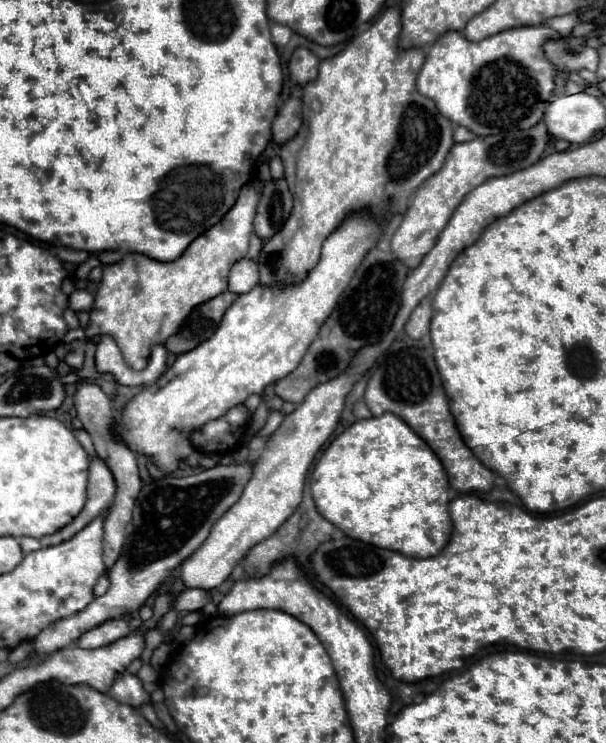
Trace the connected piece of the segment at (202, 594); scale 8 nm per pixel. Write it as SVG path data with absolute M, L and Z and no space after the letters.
M193 588L193 590L183 590L177 596L175 606L177 606L177 610L193 612L193 610L201 610L207 602L211 602L211 592L203 590L203 588Z

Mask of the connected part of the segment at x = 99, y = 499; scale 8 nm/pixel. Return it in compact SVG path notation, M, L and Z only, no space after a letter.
M91 458L89 466L89 486L87 486L87 502L93 506L93 518L97 518L115 496L115 480L111 470L99 458Z

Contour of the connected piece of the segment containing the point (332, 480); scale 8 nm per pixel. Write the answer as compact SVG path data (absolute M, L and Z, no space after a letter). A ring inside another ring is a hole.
M387 412L383 416L377 416L377 418L367 418L367 420L359 420L355 424L351 424L343 434L339 434L331 444L329 448L321 454L321 458L317 460L315 468L313 468L313 474L311 474L311 494L313 494L313 500L315 500L315 506L319 510L319 514L333 522L335 526L341 526L339 530L343 530L347 536L355 538L355 540L361 540L361 542L367 542L367 544L373 544L377 548L387 548L387 550L395 550L399 554L405 554L409 558L431 558L435 554L439 554L443 550L443 546L447 544L449 540L449 534L451 534L451 518L447 514L447 508L449 508L449 496L447 496L447 490L449 490L449 482L447 482L447 474L439 462L439 458L435 456L435 452L395 414Z

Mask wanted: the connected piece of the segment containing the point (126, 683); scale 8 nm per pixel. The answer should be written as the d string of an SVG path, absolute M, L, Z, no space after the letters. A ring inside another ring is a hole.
M121 674L115 680L115 684L109 690L109 696L115 698L117 702L133 706L133 708L139 708L139 704L149 702L149 694L143 690L139 678L137 676L129 676L129 674Z

